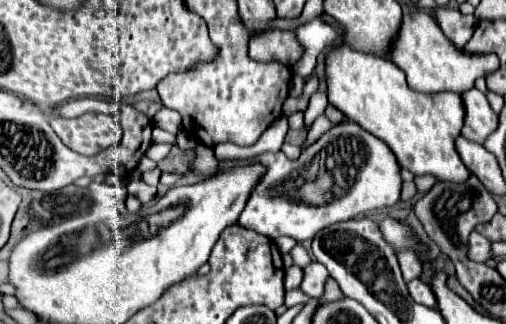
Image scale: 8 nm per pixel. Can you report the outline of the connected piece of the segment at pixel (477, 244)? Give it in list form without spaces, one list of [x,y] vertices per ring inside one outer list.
[[[472,231],[468,239],[468,259],[482,263],[488,257],[490,257],[490,241],[486,237],[480,237],[480,233]]]

